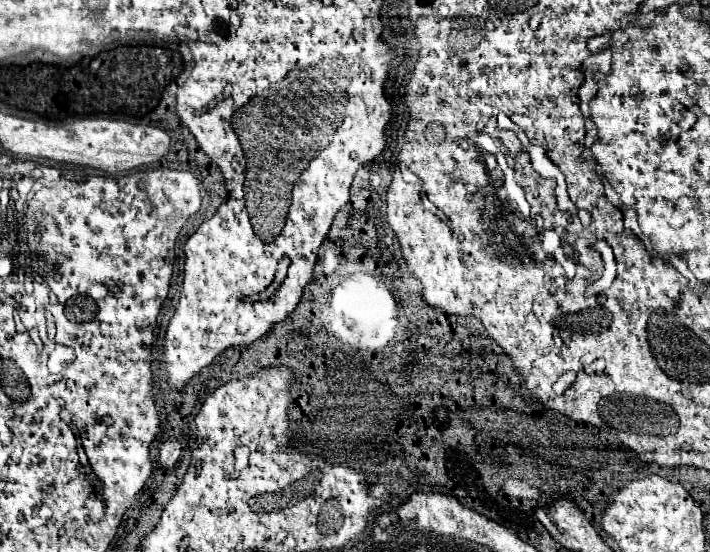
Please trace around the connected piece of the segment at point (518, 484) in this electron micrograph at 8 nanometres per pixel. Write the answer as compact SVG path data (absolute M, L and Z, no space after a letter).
M505 480L505 494L509 496L517 496L517 498L531 498L531 500L537 500L541 496L541 492L521 480Z

